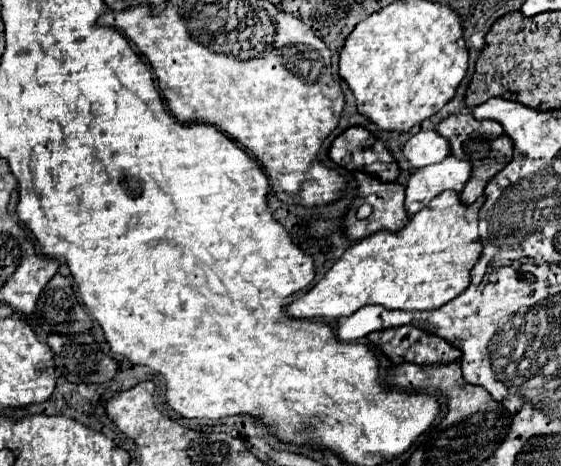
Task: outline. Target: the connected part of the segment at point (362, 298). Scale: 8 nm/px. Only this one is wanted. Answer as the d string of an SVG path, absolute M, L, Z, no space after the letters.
M443 191L427 207L409 217L407 225L401 231L381 231L361 241L355 241L343 253L343 257L325 273L325 277L309 289L309 293L287 305L287 313L297 319L339 319L371 303L399 311L427 311L449 303L467 289L469 271L479 259L481 239L477 233L477 213L483 207L483 203L485 199L479 197L473 205L467 207L459 201L459 195L455 191Z

